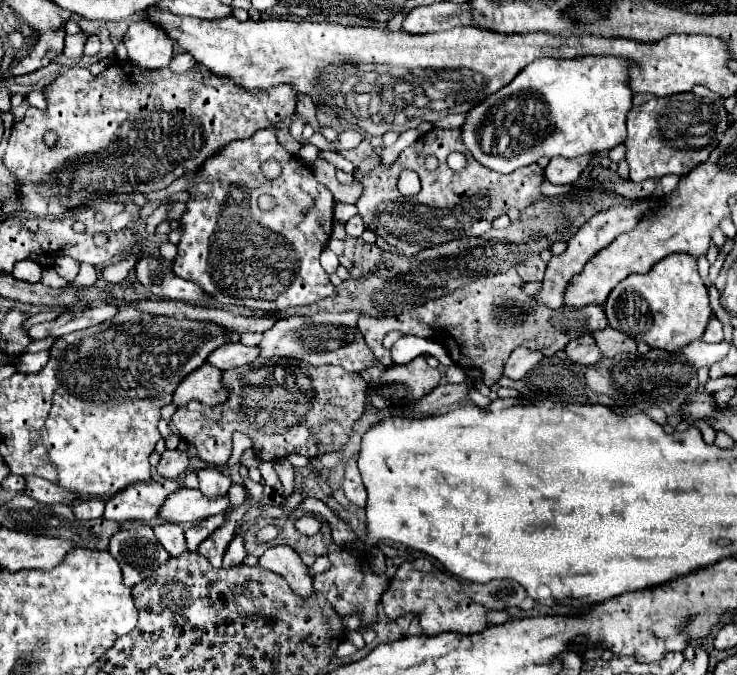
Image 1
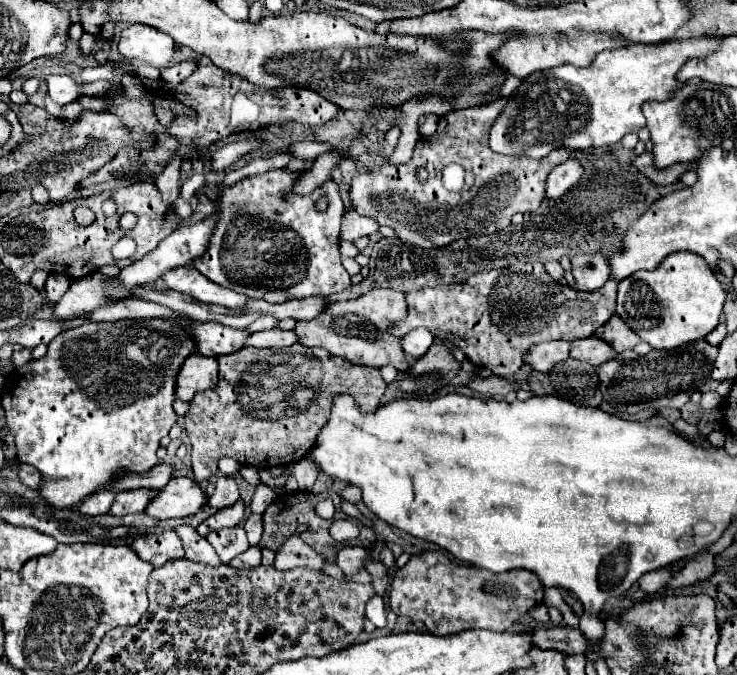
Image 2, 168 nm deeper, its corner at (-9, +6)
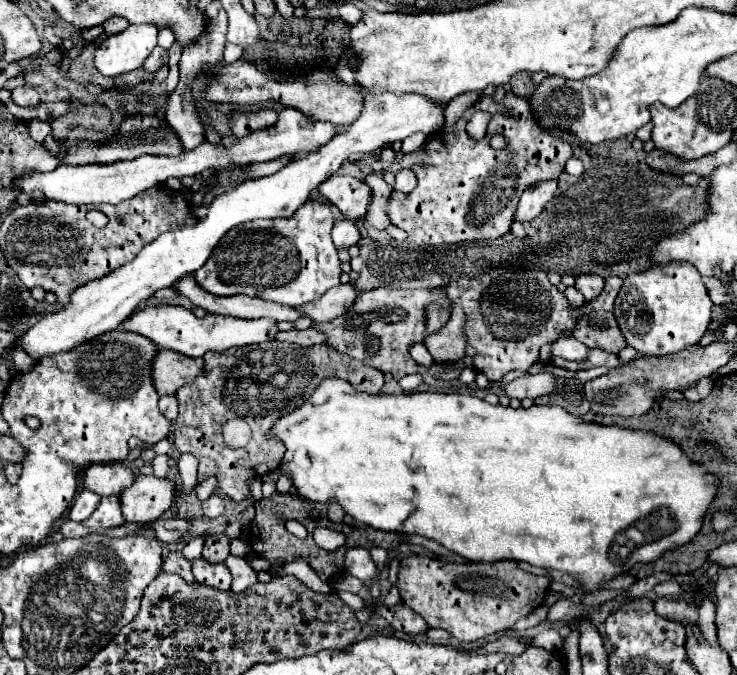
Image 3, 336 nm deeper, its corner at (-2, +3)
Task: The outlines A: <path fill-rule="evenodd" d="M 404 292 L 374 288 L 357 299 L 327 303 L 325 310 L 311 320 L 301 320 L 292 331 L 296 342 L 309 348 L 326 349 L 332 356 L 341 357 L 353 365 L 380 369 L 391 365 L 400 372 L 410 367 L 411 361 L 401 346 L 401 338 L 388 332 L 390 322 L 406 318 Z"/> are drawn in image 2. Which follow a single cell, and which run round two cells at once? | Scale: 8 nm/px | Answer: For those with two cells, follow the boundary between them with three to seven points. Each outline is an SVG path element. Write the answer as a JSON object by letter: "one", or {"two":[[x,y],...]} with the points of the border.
{"A":"one"}

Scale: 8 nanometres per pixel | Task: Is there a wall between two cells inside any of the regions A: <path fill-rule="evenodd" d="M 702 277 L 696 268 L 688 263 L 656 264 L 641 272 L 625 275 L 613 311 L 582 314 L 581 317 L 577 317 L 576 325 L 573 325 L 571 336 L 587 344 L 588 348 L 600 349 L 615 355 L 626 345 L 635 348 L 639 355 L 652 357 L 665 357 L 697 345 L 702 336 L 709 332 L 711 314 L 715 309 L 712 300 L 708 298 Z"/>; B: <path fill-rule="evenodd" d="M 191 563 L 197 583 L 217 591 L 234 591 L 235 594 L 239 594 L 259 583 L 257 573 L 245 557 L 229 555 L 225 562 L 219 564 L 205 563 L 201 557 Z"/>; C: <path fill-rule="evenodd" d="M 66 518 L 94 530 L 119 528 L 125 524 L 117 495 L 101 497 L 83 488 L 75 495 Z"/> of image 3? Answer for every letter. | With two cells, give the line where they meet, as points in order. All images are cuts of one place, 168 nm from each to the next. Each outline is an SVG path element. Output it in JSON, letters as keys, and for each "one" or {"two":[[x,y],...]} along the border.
{"A":{"two":[[613,311],[617,326],[627,344]]},"B":{"two":[[223,562],[231,575],[231,590]]},"C":{"two":[[101,497],[97,506],[81,523]]}}

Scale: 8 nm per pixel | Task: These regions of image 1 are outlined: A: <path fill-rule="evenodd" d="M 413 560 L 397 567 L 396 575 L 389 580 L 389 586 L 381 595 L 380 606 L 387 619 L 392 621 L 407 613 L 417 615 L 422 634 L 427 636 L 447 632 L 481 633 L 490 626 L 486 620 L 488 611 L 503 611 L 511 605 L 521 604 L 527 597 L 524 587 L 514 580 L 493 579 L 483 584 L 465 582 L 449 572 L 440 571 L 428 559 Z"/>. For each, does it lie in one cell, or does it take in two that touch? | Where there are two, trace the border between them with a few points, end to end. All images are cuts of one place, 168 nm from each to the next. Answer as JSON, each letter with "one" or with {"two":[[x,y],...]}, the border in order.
{"A":"one"}

